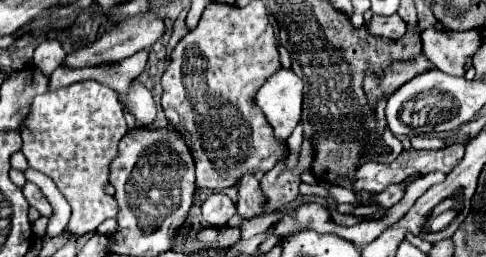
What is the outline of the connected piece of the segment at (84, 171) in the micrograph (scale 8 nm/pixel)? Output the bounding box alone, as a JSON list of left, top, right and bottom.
[20,81,128,235]

